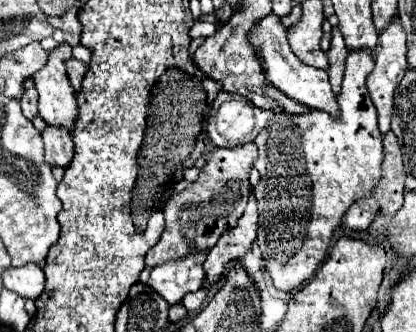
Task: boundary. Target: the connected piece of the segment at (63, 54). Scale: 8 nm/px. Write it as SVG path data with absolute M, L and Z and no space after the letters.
M67 42L59 44L49 52L49 60L35 74L33 82L39 92L39 114L47 124L65 126L73 130L77 116L75 90L69 84L65 64L71 60L71 46Z

